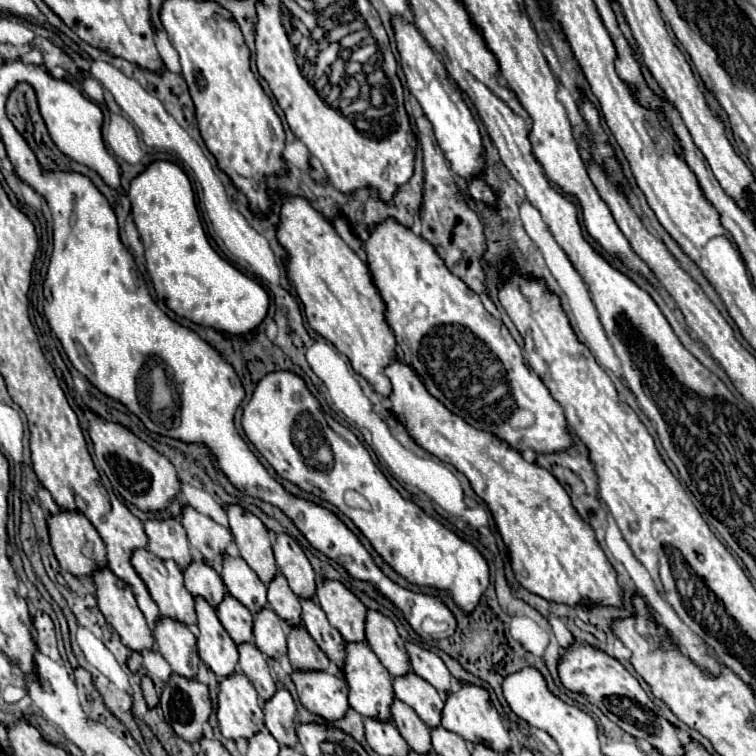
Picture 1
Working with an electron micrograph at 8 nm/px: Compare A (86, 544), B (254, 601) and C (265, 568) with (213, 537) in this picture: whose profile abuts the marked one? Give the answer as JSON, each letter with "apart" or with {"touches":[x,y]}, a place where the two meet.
{"A":"apart","B":{"touches":[221,555]},"C":{"touches":[231,535]}}

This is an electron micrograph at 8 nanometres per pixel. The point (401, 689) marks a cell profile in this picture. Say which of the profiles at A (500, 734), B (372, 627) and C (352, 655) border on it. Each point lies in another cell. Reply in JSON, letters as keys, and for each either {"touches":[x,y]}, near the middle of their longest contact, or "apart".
{"A":{"touches":[442,708]},"B":{"touches":[401,674]},"C":{"touches":[392,687]}}

